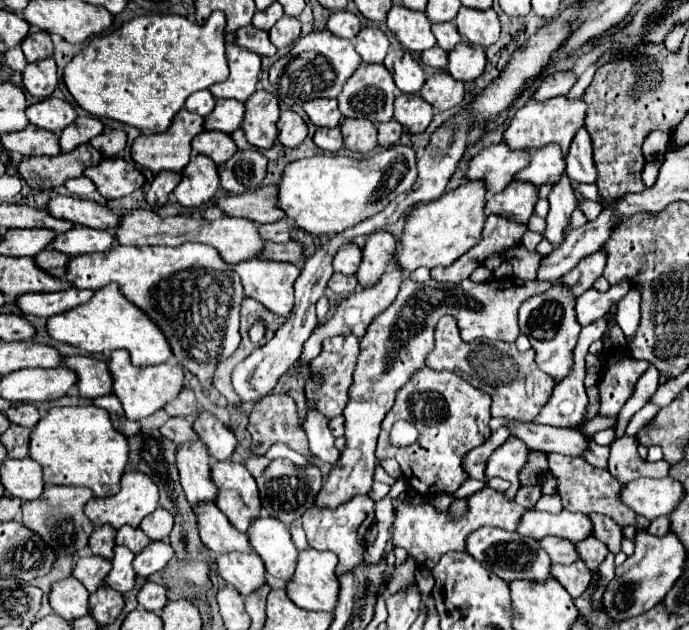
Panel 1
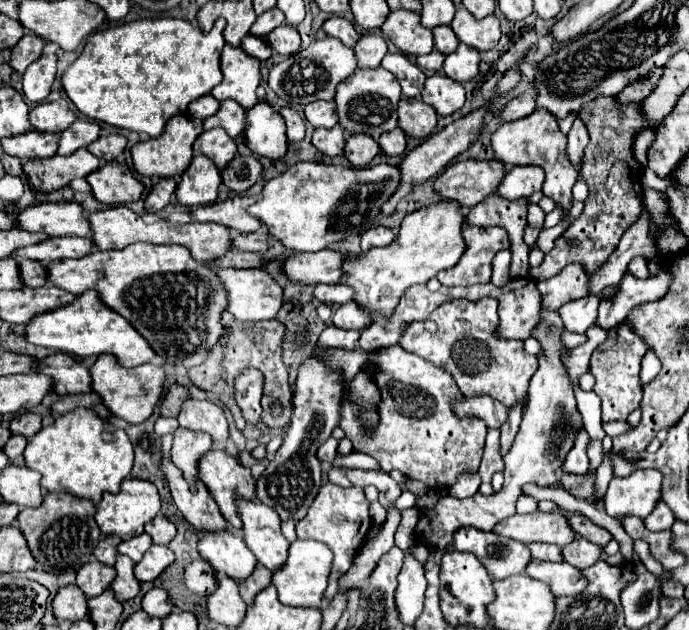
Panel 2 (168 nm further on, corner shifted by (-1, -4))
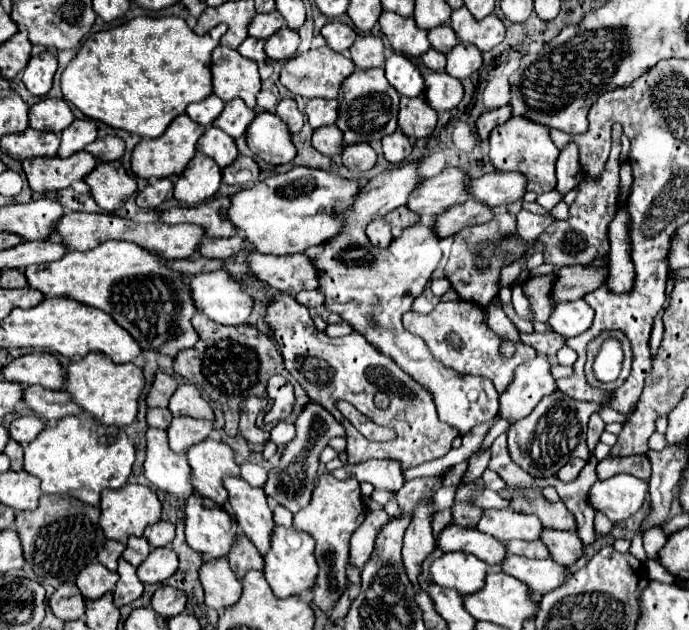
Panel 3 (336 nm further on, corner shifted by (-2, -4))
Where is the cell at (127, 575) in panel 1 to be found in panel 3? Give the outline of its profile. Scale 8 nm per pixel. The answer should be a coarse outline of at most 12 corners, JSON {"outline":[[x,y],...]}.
{"outline":[[119,558],[115,606],[125,606],[143,594],[135,566]]}

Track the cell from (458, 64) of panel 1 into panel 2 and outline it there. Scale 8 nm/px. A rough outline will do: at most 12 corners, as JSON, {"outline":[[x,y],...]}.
{"outline":[[460,44],[444,72],[456,82],[478,74],[480,52]]}

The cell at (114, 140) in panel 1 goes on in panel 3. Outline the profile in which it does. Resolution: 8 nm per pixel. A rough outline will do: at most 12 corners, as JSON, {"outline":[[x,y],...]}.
{"outline":[[117,136],[95,140],[87,146],[99,162],[117,160],[125,142]]}

